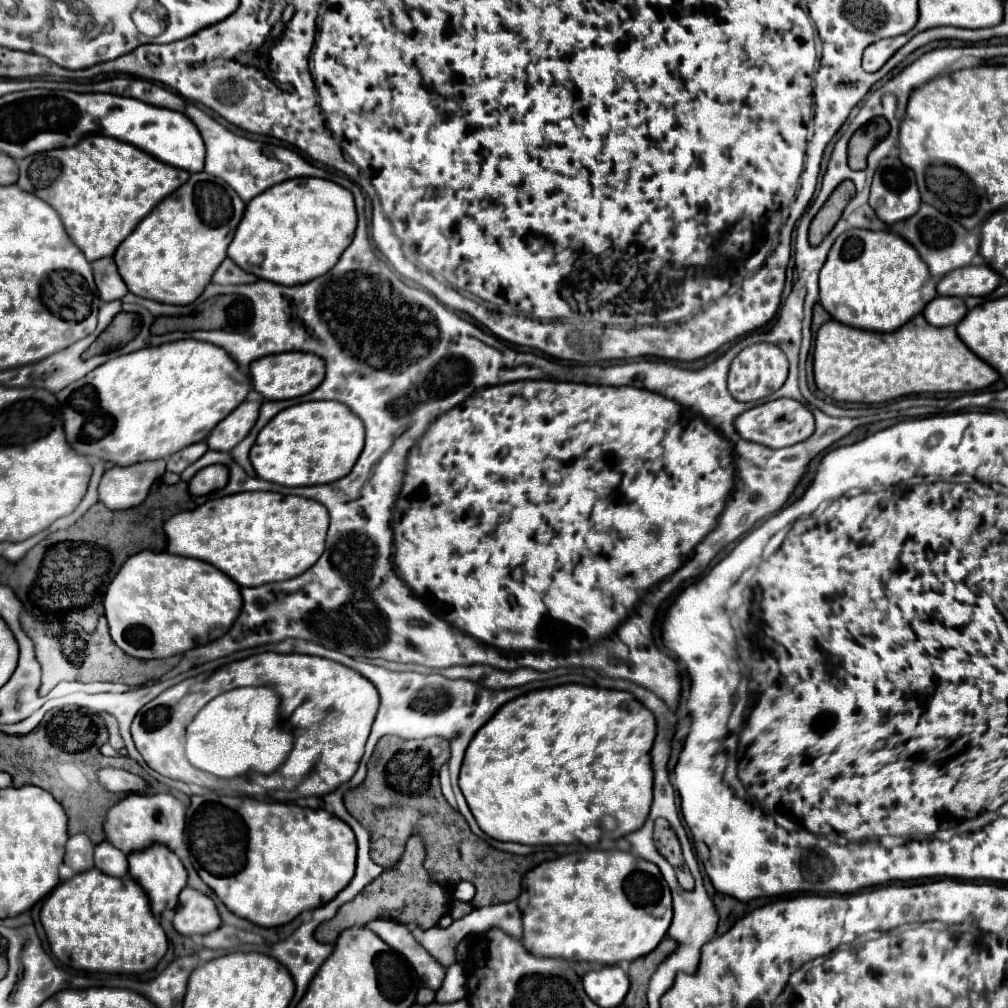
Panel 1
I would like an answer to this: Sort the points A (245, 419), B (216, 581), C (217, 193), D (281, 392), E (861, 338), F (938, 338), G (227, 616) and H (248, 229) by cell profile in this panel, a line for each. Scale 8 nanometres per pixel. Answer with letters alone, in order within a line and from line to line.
A
B G
C
D
E F
H

